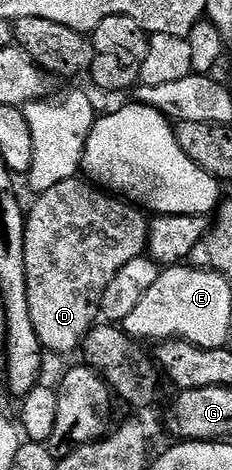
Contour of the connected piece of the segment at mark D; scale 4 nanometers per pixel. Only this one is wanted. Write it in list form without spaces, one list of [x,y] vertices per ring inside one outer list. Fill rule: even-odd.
[[[79,178],[63,181],[63,183],[57,184],[53,188],[49,188],[47,192],[38,195],[34,201],[36,202],[32,208],[28,209],[25,219],[25,251],[27,252],[29,303],[31,304],[31,318],[35,320],[35,336],[39,336],[41,345],[46,351],[54,350],[57,354],[69,354],[72,350],[77,352],[80,351],[81,344],[88,336],[89,331],[98,325],[99,319],[102,317],[101,305],[103,304],[104,293],[110,290],[116,274],[131,260],[135,260],[136,257],[146,253],[149,245],[150,219],[136,205],[116,198],[114,195],[93,186],[92,183]]]

